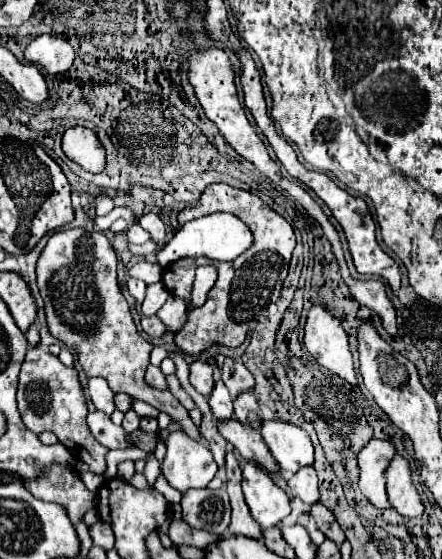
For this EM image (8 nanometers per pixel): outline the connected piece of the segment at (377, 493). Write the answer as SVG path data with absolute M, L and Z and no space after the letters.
M370 439L368 445L358 453L360 465L360 491L368 497L368 501L380 509L390 507L386 489L384 489L384 473L396 455L396 445L386 439Z

